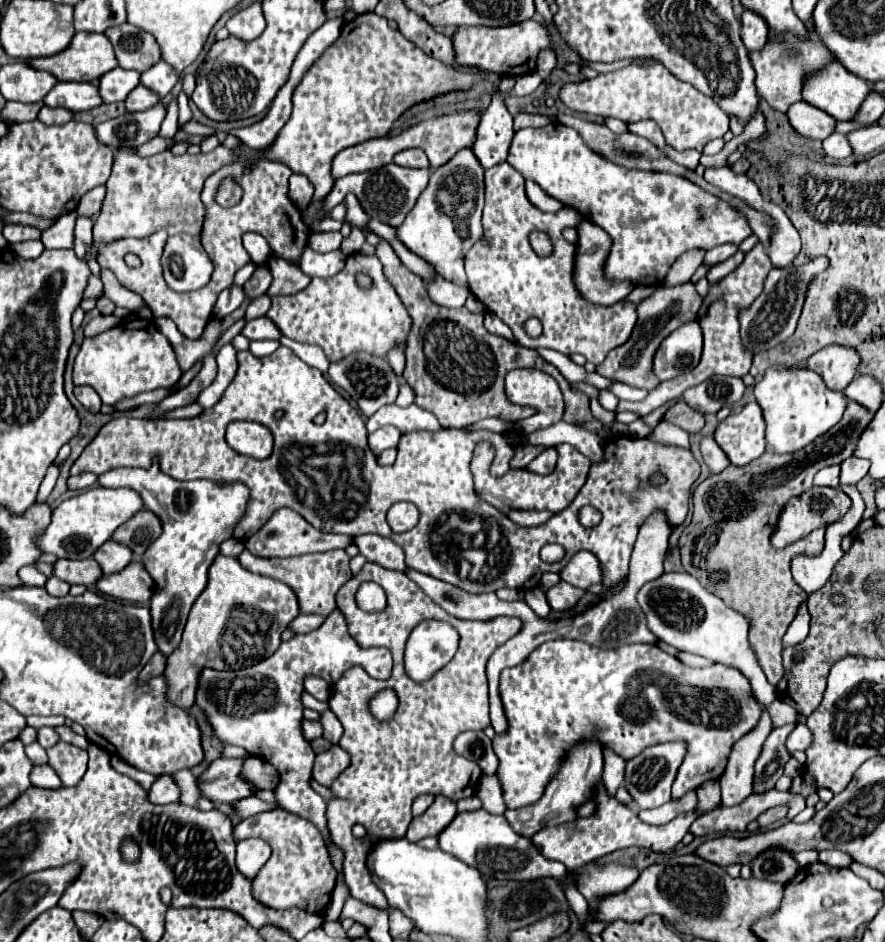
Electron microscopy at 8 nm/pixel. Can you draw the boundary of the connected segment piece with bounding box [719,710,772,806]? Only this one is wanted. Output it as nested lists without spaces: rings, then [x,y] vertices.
[[[764,710],[758,726],[752,732],[746,732],[732,748],[728,758],[728,768],[722,774],[719,782],[721,786],[721,804],[735,806],[742,803],[746,796],[752,794],[752,776],[754,776],[754,762],[760,756],[762,744],[772,730],[772,720]]]

